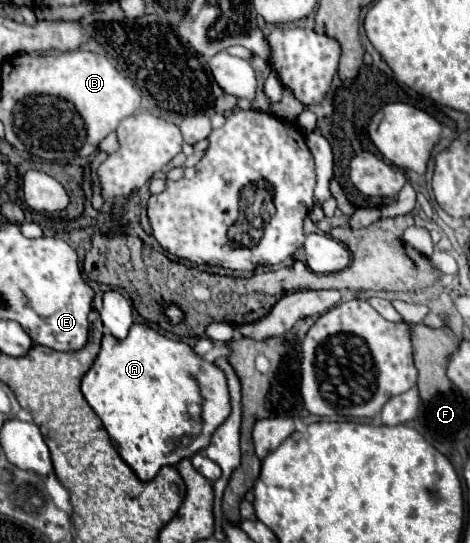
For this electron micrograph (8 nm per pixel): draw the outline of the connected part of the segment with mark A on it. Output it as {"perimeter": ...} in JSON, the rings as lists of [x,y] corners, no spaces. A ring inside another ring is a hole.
{"perimeter":[[[134,323],[124,341],[118,341],[112,335],[104,335],[102,349],[94,365],[82,379],[82,393],[88,405],[104,423],[118,455],[134,469],[134,473],[142,481],[150,481],[162,467],[176,465],[178,461],[206,449],[214,429],[220,427],[224,419],[230,415],[230,397],[224,373],[216,365],[200,359],[186,343],[178,340],[168,339],[144,323]],[[190,401],[202,401],[204,405],[200,423],[192,423],[186,413],[186,403]]]}

